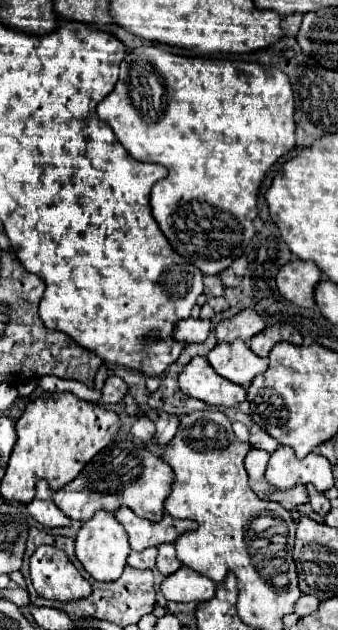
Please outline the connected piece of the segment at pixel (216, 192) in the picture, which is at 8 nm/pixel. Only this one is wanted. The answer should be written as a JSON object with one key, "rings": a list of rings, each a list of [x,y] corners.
{"rings":[[[140,46],[136,50],[132,50],[130,54],[126,54],[126,58],[120,64],[120,78],[116,88],[112,90],[110,96],[106,96],[100,104],[98,104],[98,116],[102,120],[106,120],[116,138],[120,140],[120,144],[140,162],[156,162],[168,168],[168,178],[164,178],[162,182],[156,182],[150,194],[150,206],[152,206],[152,214],[160,226],[160,230],[164,232],[164,236],[168,238],[168,242],[172,244],[172,248],[184,256],[190,264],[194,264],[198,270],[202,270],[204,274],[220,274],[224,272],[236,258],[240,258],[246,250],[246,246],[250,244],[252,236],[254,236],[254,220],[258,216],[258,208],[256,208],[256,200],[258,200],[258,188],[266,176],[266,172],[270,170],[270,166],[284,156],[286,152],[290,152],[296,146],[296,122],[294,122],[294,98],[292,98],[292,86],[290,80],[284,72],[280,72],[278,68],[272,66],[262,66],[262,64],[246,64],[246,62],[230,62],[230,60],[210,60],[210,58],[186,58],[186,56],[176,56],[170,54],[162,48],[156,46]]]}

